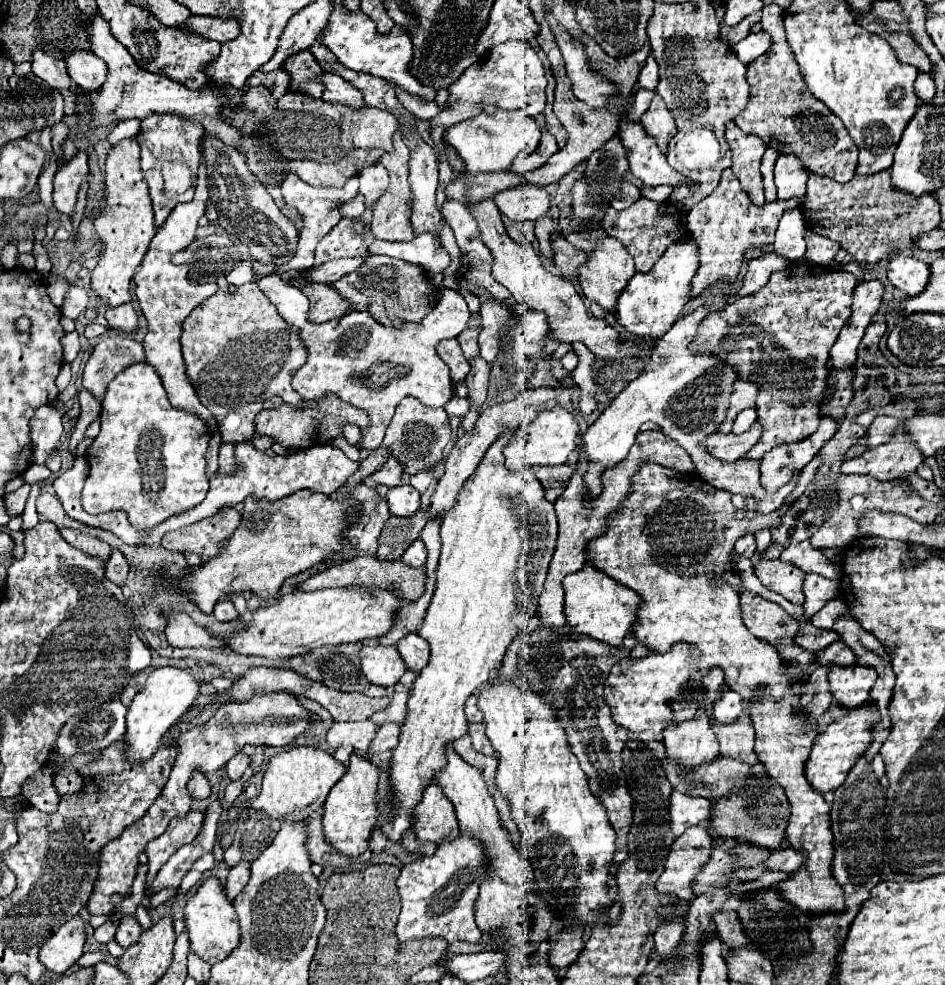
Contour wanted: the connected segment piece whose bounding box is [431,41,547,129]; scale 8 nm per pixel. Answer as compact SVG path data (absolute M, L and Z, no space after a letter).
M507 41L485 53L475 65L471 65L459 81L449 87L451 107L431 119L431 127L451 127L465 119L473 119L483 113L483 105L495 105L499 109L523 109L533 103L533 109L545 109L545 71L535 49L525 41Z

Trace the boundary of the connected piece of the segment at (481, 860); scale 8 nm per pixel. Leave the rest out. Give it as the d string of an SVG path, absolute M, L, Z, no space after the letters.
M459 835L453 841L439 843L433 857L423 857L401 869L397 879L401 895L401 915L397 923L399 941L417 939L417 937L441 937L447 943L481 941L483 933L475 925L473 903L479 893L479 883L485 875L485 855L481 845L467 837Z

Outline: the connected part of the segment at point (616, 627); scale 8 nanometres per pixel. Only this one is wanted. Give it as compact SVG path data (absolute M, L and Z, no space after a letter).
M591 561L585 563L583 569L577 571L575 575L567 575L563 579L563 589L565 589L563 613L571 631L585 633L597 641L615 647L619 647L625 635L631 633L631 623L637 617L637 607L641 605L639 593L617 583L607 573L599 571Z

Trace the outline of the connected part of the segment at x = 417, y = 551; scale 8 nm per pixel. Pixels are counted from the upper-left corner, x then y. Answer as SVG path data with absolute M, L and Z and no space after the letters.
M417 539L407 551L405 551L405 555L403 555L403 559L401 559L405 565L409 565L409 567L423 567L425 565L425 561L427 561L427 557L425 557L425 545L423 545L423 541L421 539Z

